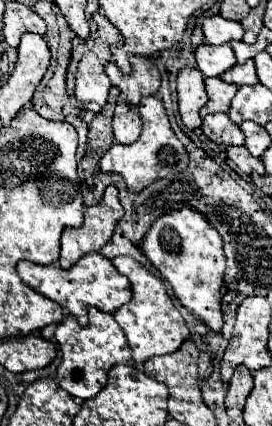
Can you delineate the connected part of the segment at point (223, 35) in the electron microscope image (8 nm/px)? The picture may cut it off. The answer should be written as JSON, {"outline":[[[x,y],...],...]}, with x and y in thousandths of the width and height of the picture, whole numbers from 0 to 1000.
{"outline":[[[776,38],[746,47],[746,80],[768,103],[835,103],[893,89],[893,61],[879,52],[827,47],[820,38]]]}

